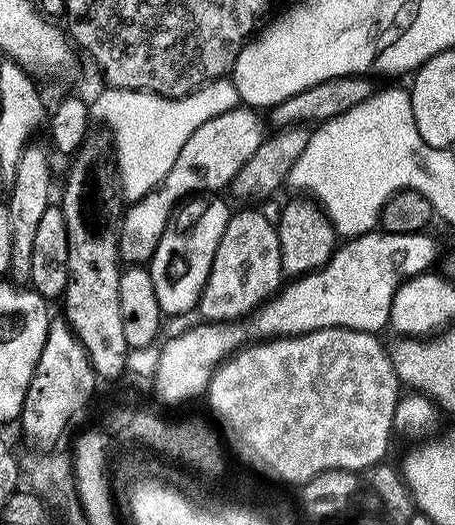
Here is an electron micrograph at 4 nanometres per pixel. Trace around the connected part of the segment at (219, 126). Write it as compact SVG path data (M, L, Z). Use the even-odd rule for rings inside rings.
M239 105L231 109L230 112L213 117L212 120L205 122L204 125L200 126L200 129L192 133L192 137L189 137L188 141L184 143L180 155L173 162L172 169L169 169L167 176L145 197L131 202L125 208L122 217L122 233L118 236L118 253L123 264L149 264L150 258L154 256L156 245L160 245L160 237L164 233L164 229L170 223L171 215L183 201L205 191L218 193L221 192L221 187L222 190L229 188L230 183L236 177L236 173L240 173L240 169L244 169L246 162L260 149L262 140L267 138L267 124L264 119L264 124L262 124L262 119L258 115L261 114L255 108Z

